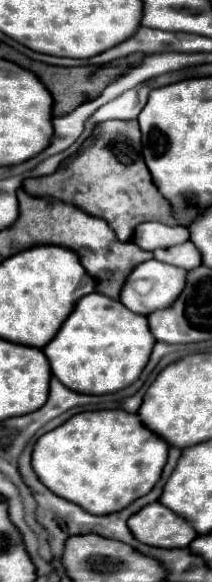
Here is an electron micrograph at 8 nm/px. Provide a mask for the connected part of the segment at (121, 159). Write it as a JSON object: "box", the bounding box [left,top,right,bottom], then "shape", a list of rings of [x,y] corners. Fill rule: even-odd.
{"box":[23,121,177,241],"shape":[[[105,121],[97,127],[99,131],[91,139],[91,145],[69,165],[63,165],[45,177],[25,179],[23,189],[35,197],[55,197],[65,203],[73,203],[89,215],[105,219],[117,233],[119,241],[133,239],[135,227],[145,221],[177,225],[177,219],[173,219],[173,207],[169,207],[169,201],[157,191],[143,161],[139,123]]]}

